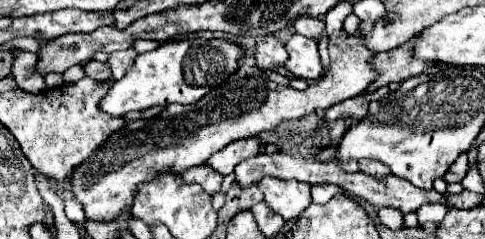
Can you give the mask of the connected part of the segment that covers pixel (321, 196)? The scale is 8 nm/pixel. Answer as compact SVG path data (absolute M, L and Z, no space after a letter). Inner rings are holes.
M318 183L312 185L312 201L314 203L326 203L330 197L334 197L336 193L342 193L340 187L330 185L330 183Z

